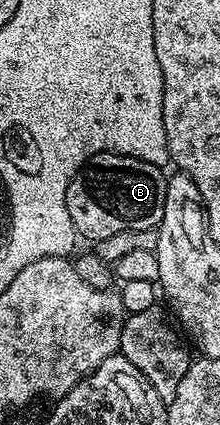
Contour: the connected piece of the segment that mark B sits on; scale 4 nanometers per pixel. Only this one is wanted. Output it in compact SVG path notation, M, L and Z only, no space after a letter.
M98 153L69 183L69 219L73 219L76 234L80 238L88 237L92 243L109 239L109 235L121 231L158 229L165 215L166 190L167 177L160 166L123 153Z

